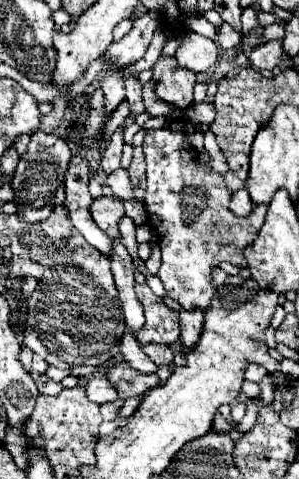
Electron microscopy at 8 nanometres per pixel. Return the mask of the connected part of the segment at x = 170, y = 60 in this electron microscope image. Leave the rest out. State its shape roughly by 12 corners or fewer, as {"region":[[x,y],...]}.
{"region":[[159,56],[151,72],[159,100],[193,104],[195,72],[175,56]]}

